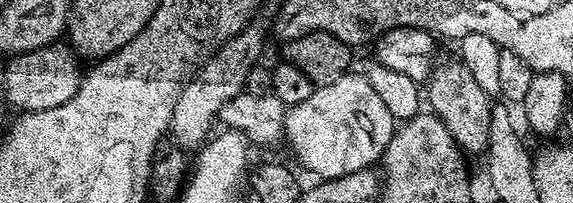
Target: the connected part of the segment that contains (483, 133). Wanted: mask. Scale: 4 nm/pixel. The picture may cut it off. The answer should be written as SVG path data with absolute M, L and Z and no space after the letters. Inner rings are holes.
M458 59L444 61L431 70L426 81L426 105L437 119L450 131L457 145L465 154L483 154L490 139L490 117L494 104L493 98L474 80L474 75L466 71L464 64ZM428 85L428 89L427 89Z

